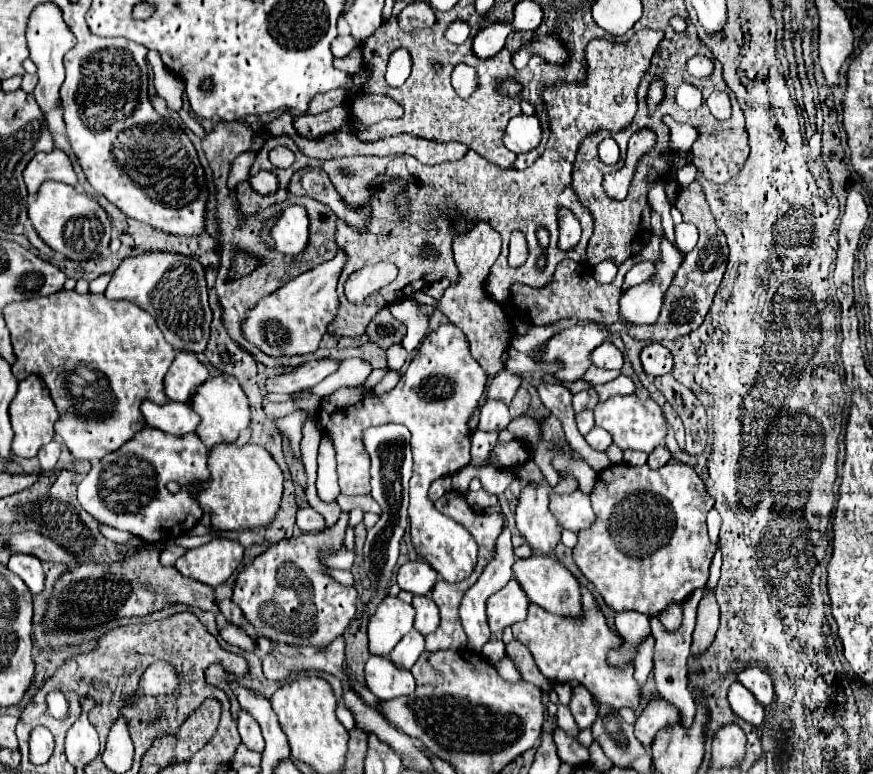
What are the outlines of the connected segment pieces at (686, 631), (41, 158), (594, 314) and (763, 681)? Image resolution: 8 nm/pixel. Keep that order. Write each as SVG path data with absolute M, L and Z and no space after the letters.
M703 588L695 590L685 602L683 602L683 624L681 628L670 634L664 630L661 622L657 616L652 617L650 620L651 630L653 630L653 636L655 636L655 650L653 650L653 678L657 682L657 690L661 696L669 698L679 714L683 714L683 720L691 720L695 716L695 706L693 706L693 698L687 690L687 658L691 654L689 646L691 646L691 634L693 634L693 628L695 628L695 610L697 610L697 604L699 600L703 598Z
M53 150L49 154L45 154L45 152L35 154L35 158L23 170L23 178L25 178L25 186L29 190L29 196L33 196L39 190L41 182L45 182L45 180L59 180L59 182L65 182L71 186L77 184L77 176L73 172L71 160L61 150Z
M645 247L640 253L627 259L623 264L618 266L615 277L615 284L599 284L589 270L583 272L583 266L577 266L577 262L573 262L571 258L565 258L557 270L555 270L555 280L551 282L551 286L545 286L541 290L529 288L525 284L515 282L515 286L509 288L511 292L511 304L513 308L519 312L519 308L523 306L523 310L527 312L531 324L535 326L545 326L563 318L579 318L583 322L599 322L599 324L615 324L619 320L619 306L617 300L621 296L621 286L623 286L625 274L627 270L643 260L657 262L660 258L660 247Z
M747 666L745 670L741 670L737 674L737 682L741 682L747 690L751 690L751 694L755 694L755 698L767 706L773 702L775 692L773 692L773 684L771 678L759 668L759 666Z

